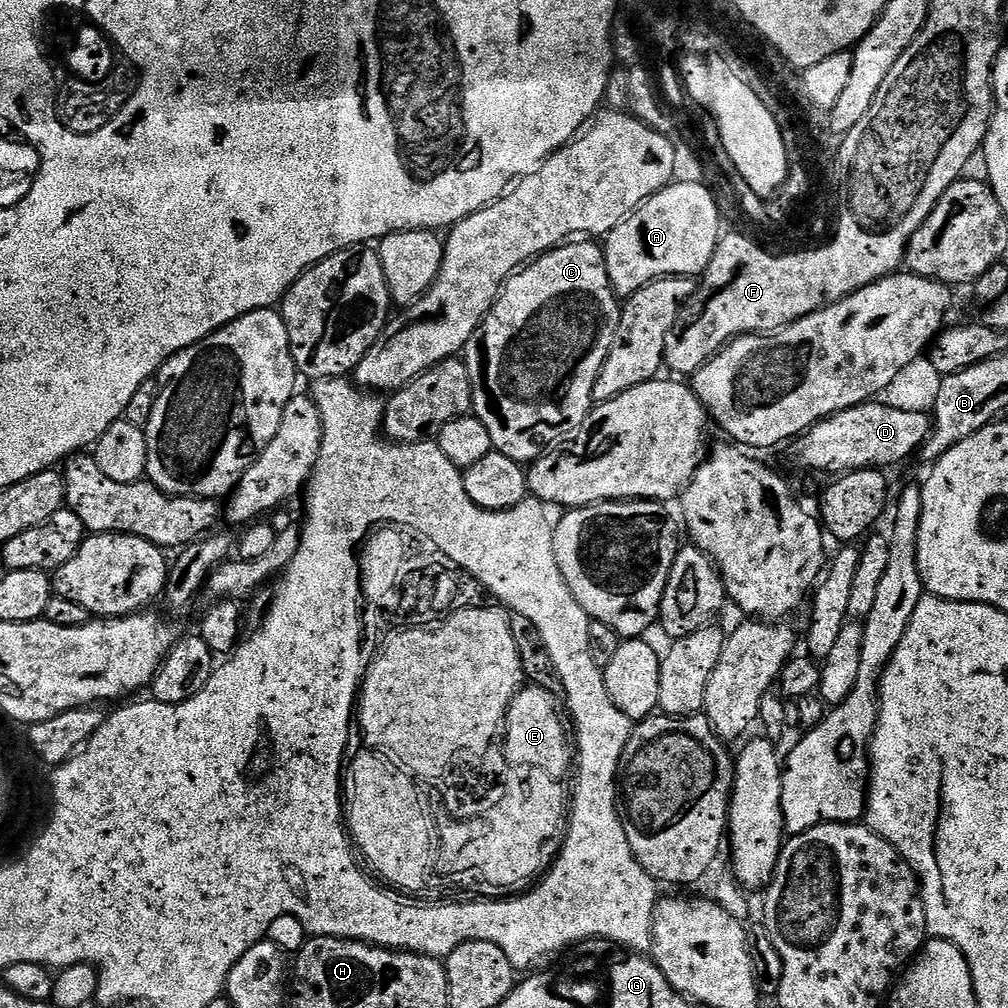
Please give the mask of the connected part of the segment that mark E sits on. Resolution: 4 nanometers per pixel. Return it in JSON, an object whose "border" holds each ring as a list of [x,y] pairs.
{"border":[[[531,684],[521,688],[520,693],[510,702],[504,723],[504,745],[512,761],[522,766],[546,770],[546,774],[555,780],[563,781],[568,767],[571,764],[573,767],[574,764],[570,732],[569,729],[568,732],[564,729],[564,724],[560,721],[560,712],[556,709],[556,700],[552,697],[551,690],[540,684]]]}

